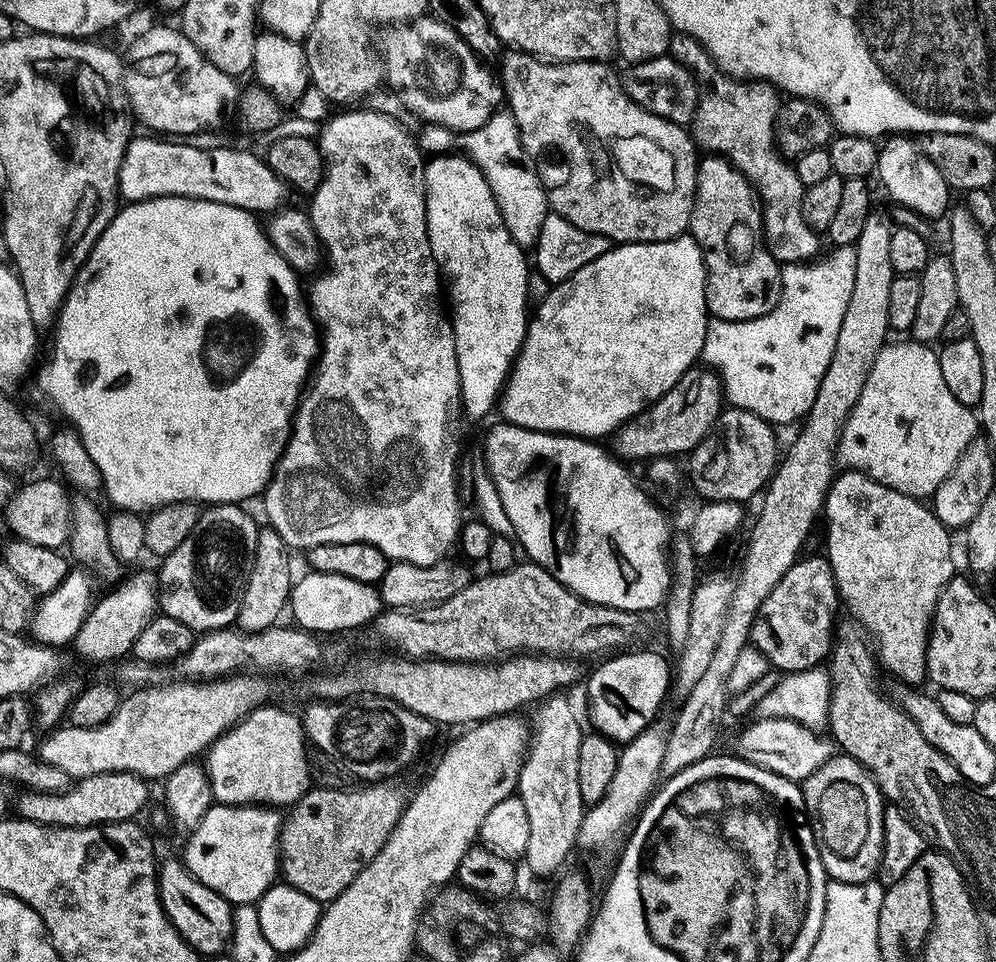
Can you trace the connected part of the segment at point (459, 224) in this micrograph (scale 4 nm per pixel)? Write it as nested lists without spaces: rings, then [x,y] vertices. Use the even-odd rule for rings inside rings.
[[[445,154],[435,157],[427,165],[424,173],[424,186],[428,189],[428,233],[430,234],[430,242],[434,250],[434,258],[436,265],[440,267],[443,279],[446,281],[446,292],[452,295],[452,312],[450,316],[451,323],[454,325],[456,334],[456,353],[458,354],[458,366],[460,367],[460,395],[462,397],[462,408],[468,411],[468,416],[472,420],[484,420],[492,411],[497,411],[498,405],[501,403],[504,395],[504,388],[508,385],[508,377],[512,374],[512,369],[516,367],[516,359],[520,357],[520,351],[524,349],[524,340],[528,337],[528,326],[530,323],[530,308],[528,312],[529,297],[529,279],[530,279],[530,260],[526,257],[525,249],[518,246],[518,242],[514,242],[514,238],[510,238],[510,230],[506,230],[506,222],[500,213],[498,202],[494,198],[494,194],[488,185],[488,179],[484,177],[484,171],[478,167],[471,159],[465,158],[460,154]],[[500,340],[508,340],[508,349],[504,352],[504,361],[501,362],[496,357],[496,347],[499,346]],[[477,352],[480,355],[480,361],[475,364],[474,361],[468,360]]]

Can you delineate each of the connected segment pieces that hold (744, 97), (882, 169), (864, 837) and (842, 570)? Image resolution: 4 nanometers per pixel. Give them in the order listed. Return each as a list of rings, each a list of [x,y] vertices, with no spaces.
[[[673,35],[670,55],[673,60],[689,68],[701,85],[706,86],[706,91],[700,98],[696,118],[690,125],[690,135],[696,141],[701,153],[723,156],[752,183],[762,205],[762,236],[768,245],[770,254],[781,266],[807,264],[815,261],[821,255],[820,240],[822,244],[822,236],[821,233],[815,232],[809,226],[802,214],[805,189],[796,173],[795,163],[786,159],[776,143],[776,122],[780,118],[782,107],[780,89],[775,88],[772,84],[767,84],[765,80],[737,80],[734,76],[727,76],[717,66],[716,59],[708,53],[706,46],[702,42],[698,42],[697,36]]]
[[[900,134],[888,142],[888,145],[885,143],[880,149],[878,180],[884,183],[889,198],[901,204],[901,209],[914,212],[928,222],[934,222],[939,216],[947,217],[950,205],[944,201],[944,196],[950,189],[946,178],[942,178],[942,170],[938,170],[938,166],[926,158],[915,139]]]
[[[836,754],[833,755],[831,760],[827,760],[811,778],[803,781],[802,787],[804,789],[804,811],[808,813],[808,823],[811,825],[822,858],[822,866],[826,870],[829,881],[837,884],[868,884],[871,880],[877,879],[880,874],[880,862],[884,857],[884,809],[886,801],[880,793],[880,787],[876,785],[876,779],[853,756]]]
[[[848,470],[843,474],[833,479],[828,503],[822,511],[825,517],[828,515],[826,558],[836,575],[840,599],[847,611],[848,608],[852,611],[851,619],[870,637],[883,671],[885,668],[893,672],[904,686],[923,685],[920,683],[928,680],[928,639],[932,636],[932,619],[946,586],[958,576],[956,560],[952,557],[953,533],[927,503],[887,488],[864,472]]]

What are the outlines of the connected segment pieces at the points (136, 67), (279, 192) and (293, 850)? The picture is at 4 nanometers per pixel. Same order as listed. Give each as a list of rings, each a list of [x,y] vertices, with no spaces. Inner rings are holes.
[[[156,28],[153,32],[148,32],[132,49],[129,50],[128,56],[126,52],[126,71],[124,73],[124,85],[128,91],[128,103],[130,105],[131,111],[136,112],[140,115],[140,120],[148,128],[153,128],[153,133],[163,134],[168,138],[196,138],[199,132],[208,132],[211,128],[216,128],[224,120],[224,111],[228,107],[235,105],[238,100],[238,91],[236,92],[237,81],[231,76],[222,74],[222,70],[218,70],[218,66],[214,66],[210,61],[204,59],[204,55],[198,51],[198,49],[189,42],[189,40],[184,36],[183,31],[177,30],[176,32],[172,28]]]
[[[152,138],[156,140],[140,140],[133,139],[128,145],[128,153],[122,162],[122,170],[120,171],[120,195],[128,204],[140,204],[143,200],[165,200],[166,198],[190,198],[191,200],[205,200],[206,202],[214,202],[215,204],[229,204],[235,208],[244,208],[247,212],[253,214],[261,214],[260,212],[268,212],[267,214],[276,214],[285,207],[284,204],[288,200],[289,185],[275,172],[268,164],[267,159],[255,156],[252,152],[243,152],[240,148],[195,148],[192,142],[173,142],[168,138]]]
[[[372,782],[361,792],[313,787],[291,805],[292,812],[280,830],[280,867],[283,883],[317,903],[327,906],[337,900],[378,858],[398,822],[404,816],[406,795],[392,782]]]

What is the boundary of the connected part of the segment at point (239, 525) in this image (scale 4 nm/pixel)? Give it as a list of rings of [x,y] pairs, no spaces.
[[[217,504],[201,511],[200,521],[193,533],[186,538],[182,546],[162,560],[158,568],[159,611],[163,615],[190,626],[197,634],[222,632],[231,629],[239,618],[239,608],[243,604],[248,579],[252,572],[252,563],[258,550],[260,528],[244,513],[243,507],[235,504]]]

